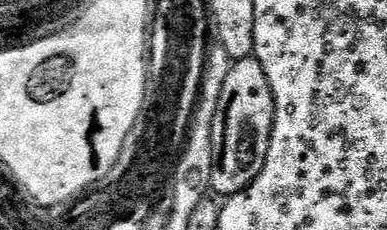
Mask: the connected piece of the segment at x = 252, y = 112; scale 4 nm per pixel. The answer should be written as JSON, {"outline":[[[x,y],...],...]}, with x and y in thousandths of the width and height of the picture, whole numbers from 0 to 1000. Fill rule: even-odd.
{"outline":[[[659,239],[602,261],[594,322],[574,370],[574,409],[553,496],[548,613],[553,617],[553,739],[543,757],[545,830],[587,861],[630,835],[687,722],[687,652],[698,652],[698,583],[708,565],[708,409],[687,357],[687,304]]]}

